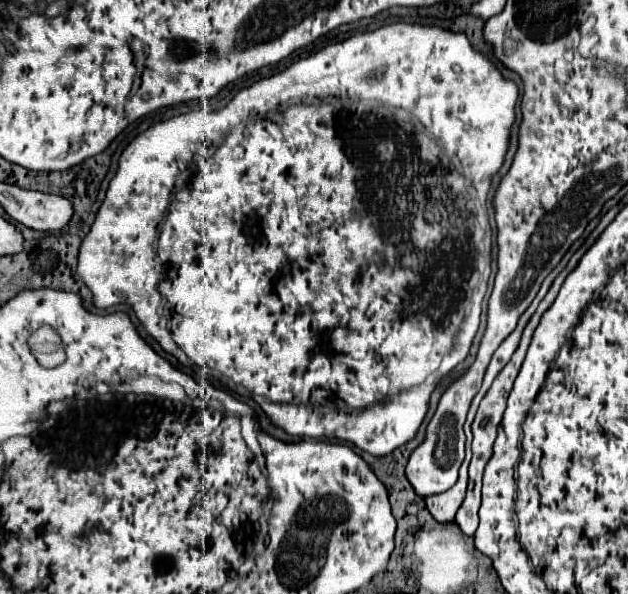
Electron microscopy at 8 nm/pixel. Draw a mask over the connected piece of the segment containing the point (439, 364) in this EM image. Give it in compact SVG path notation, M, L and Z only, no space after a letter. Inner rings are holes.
M396 23L396 25L386 25L386 27L380 27L380 29L376 29L376 31L372 31L372 33L362 33L362 35L356 35L356 37L350 37L350 39L346 39L346 41L342 41L342 43L334 43L334 45L328 45L328 47L324 47L324 49L320 49L320 51L318 51L318 53L316 53L316 55L312 55L312 57L308 57L308 59L302 59L302 61L298 61L298 63L294 63L294 65L292 65L292 67L288 67L288 69L285 69L285 70L284 70L284 71L282 71L282 72L279 72L279 73L277 73L277 74L274 74L274 75L272 75L272 76L270 76L270 77L267 77L267 78L262 78L262 79L260 79L260 80L258 80L258 81L255 81L255 82L254 82L254 83L252 83L252 84L251 84L251 85L250 85L250 86L248 86L248 87L246 87L246 88L244 88L244 89L242 89L242 90L240 90L240 93L237 93L237 94L236 94L236 97L234 97L234 99L232 99L232 101L230 101L230 103L228 103L228 105L226 105L226 106L225 106L225 107L224 107L224 109L220 109L220 110L216 110L216 111L214 111L214 113L212 113L212 111L204 111L204 109L200 109L200 111L192 111L192 113L186 113L186 115L178 115L178 117L172 117L172 119L168 119L168 121L162 121L162 123L156 123L156 125L154 125L154 127L150 127L150 129L148 129L148 131L144 131L144 133L140 133L140 135L138 135L138 137L136 137L136 139L134 139L134 141L132 141L132 143L130 143L130 145L128 145L128 147L126 147L126 149L124 149L124 153L122 153L122 157L120 157L120 165L118 165L118 171L116 171L116 175L114 175L114 179L112 179L112 181L110 181L110 187L108 187L108 193L106 193L106 199L104 199L104 203L102 203L102 207L100 207L100 211L98 211L98 215L96 215L96 221L94 221L94 225L92 225L92 229L90 229L90 233L88 233L88 235L86 235L86 239L84 239L84 241L82 241L82 247L80 247L80 255L78 255L78 273L80 273L80 279L82 279L82 281L84 281L84 283L86 283L86 285L88 285L88 287L90 287L90 291L92 291L92 293L94 293L94 303L96 303L96 307L100 307L100 309L106 309L106 307L110 307L110 305L118 305L118 303L120 303L120 301L122 301L122 303L128 303L128 305L130 305L130 307L132 307L132 309L134 309L134 311L136 311L136 315L138 315L138 319L140 319L140 321L142 321L142 325L144 325L144 329L146 329L146 331L148 331L148 333L150 333L150 335L152 335L152 337L154 337L154 339L156 339L156 341L158 341L158 343L160 343L160 345L162 345L162 349L164 349L164 351L166 351L166 353L172 353L172 355L174 355L174 357L176 357L176 358L177 358L177 359L178 359L178 361L179 361L179 363L180 363L180 364L181 364L181 365L183 365L183 366L192 366L192 364L191 364L191 362L190 362L190 359L192 359L192 361L194 361L194 363L196 363L196 365L200 365L200 367L210 367L210 369L216 369L216 371L220 371L220 373L222 373L222 375L226 375L226 377L230 377L230 379L232 379L232 381L234 381L234 383L238 383L238 385L242 385L242 387L246 387L246 389L248 389L248 391L250 391L250 393L252 393L252 395L256 395L256 403L258 403L258 405L260 405L260 407L262 407L262 409L264 409L264 411L266 411L266 413L268 413L268 417L270 417L270 419L272 419L272 423L274 423L274 425L278 425L278 427L282 427L282 429L286 429L286 431L288 431L288 433L290 433L290 435L294 435L294 437L312 437L312 439L318 439L318 437L334 437L334 439L340 439L340 441L350 441L350 443L354 443L354 445L356 445L356 447L358 447L358 449L362 449L362 451L368 451L368 453L370 453L370 455L376 455L376 457L382 457L382 455L388 455L388 453L392 453L392 451L394 451L394 449L396 449L396 447L400 447L400 445L404 445L404 443L406 443L406 441L410 441L410 439L412 439L412 437L414 437L414 435L416 435L416 431L418 431L418 427L420 427L420 423L422 423L422 419L424 419L424 415L426 415L426 409L428 409L428 397L430 397L430 391L432 391L432 389L434 389L434 387L436 387L436 385L438 385L438 381L440 381L440 379L442 379L442 377L444 377L444 375L446 375L446 373L450 373L450 371L452 371L452 369L454 369L454 365L458 365L458 363L460 363L460 361L464 361L464 359L466 359L466 355L468 355L468 349L470 349L470 343L472 343L472 339L474 339L474 335L476 335L476 331L478 331L478 325L480 325L480 316L481 316L481 313L482 313L482 299L484 299L484 293L486 293L486 283L488 283L488 277L490 277L490 247L488 247L488 249L486 249L486 245L484 245L484 241L482 241L482 271L484 271L484 279L482 279L482 273L480 273L480 261L478 261L478 253L480 253L480 247L478 247L478 245L480 245L480 235L482 235L482 239L484 239L484 235L486 235L486 229L490 229L490 225L488 225L488 213L486 213L486 205L484 205L484 199L486 199L486 193L488 193L488 189L490 189L490 179L492 179L492 175L494 175L494 173L496 173L496 171L498 171L498 169L500 169L500 165L502 165L502 161L504 161L504 153L506 153L506 149L508 149L508 133L510 133L510 125L512 125L512 121L514 121L514 105L516 105L516 99L518 99L518 87L516 87L516 85L514 85L514 83L512 83L512 81L506 81L506 79L504 79L504 77L502 77L502 75L500 75L500 71L498 71L498 69L496 69L496 67L494 67L494 65L492 65L492 63L490 63L490 61L488 61L488 59L486 59L486 57L484 57L484 55L482 55L482 53L478 53L478 51L470 51L470 43L468 43L468 39L466 39L466 35L464 35L464 33L450 33L450 31L444 31L444 29L438 29L438 27L428 27L428 25L410 25L410 23ZM346 87L356 87L356 89L378 89L378 91L380 91L380 95L382 95L382 99L386 99L386 101L388 101L388 103L394 103L394 105L396 105L396 107L402 107L402 109L406 109L406 111L408 111L408 113L410 113L410 115L417 115L417 117L420 117L420 122L419 122L419 121L418 121L418 122L417 122L417 123L418 123L418 125L408 125L408 121L406 121L406 119L402 119L402 117L396 117L396 115L394 115L394 113L392 113L392 111L388 111L388 113L386 113L386 115L382 115L382 113L380 113L380 105L378 105L378 103L376 103L376 101L362 101L362 99L356 99L356 101L352 101L352 99L348 99L348 95L346 95ZM192 161L198 161L198 163L196 163L196 165L198 165L198 166L197 166L197 168L196 168L196 172L195 172L195 174L194 174L194 177L193 177L193 179L192 179L192 182L190 182L190 183L188 183L188 184L187 184L187 185L186 185L186 186L185 186L185 187L184 187L184 188L182 188L182 189L180 189L180 190L178 190L178 191L177 191L177 192L176 192L176 193L175 193L175 195L174 195L174 200L173 200L173 202L172 202L172 193L174 193L174 189L176 189L176 177L178 177L178 175L180 175L180 173L182 173L182 171L184 171L184 169L188 169L188 165L190 165L190 163L192 163ZM163 305L164 305L164 315L166 315L166 319L168 319L168 329L170 329L170 319L172 319L172 331L170 331L170 333L172 333L172 337L170 337L170 333L168 333L168 331L164 331L164 329L160 329L160 320L161 320L161 318L164 318L164 317L163 317L163 313L162 313L162 312L163 312Z

